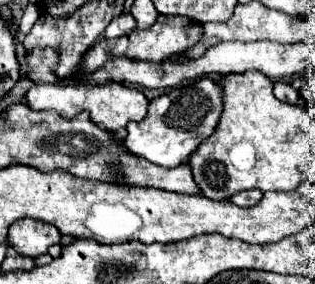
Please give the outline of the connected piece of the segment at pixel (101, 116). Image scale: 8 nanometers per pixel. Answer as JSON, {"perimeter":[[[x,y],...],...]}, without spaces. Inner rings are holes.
{"perimeter":[[[109,81],[105,85],[33,85],[25,99],[31,109],[53,109],[63,117],[75,117],[81,111],[89,111],[91,119],[109,131],[123,131],[129,121],[143,121],[149,105],[147,97],[139,89],[117,81]]]}

